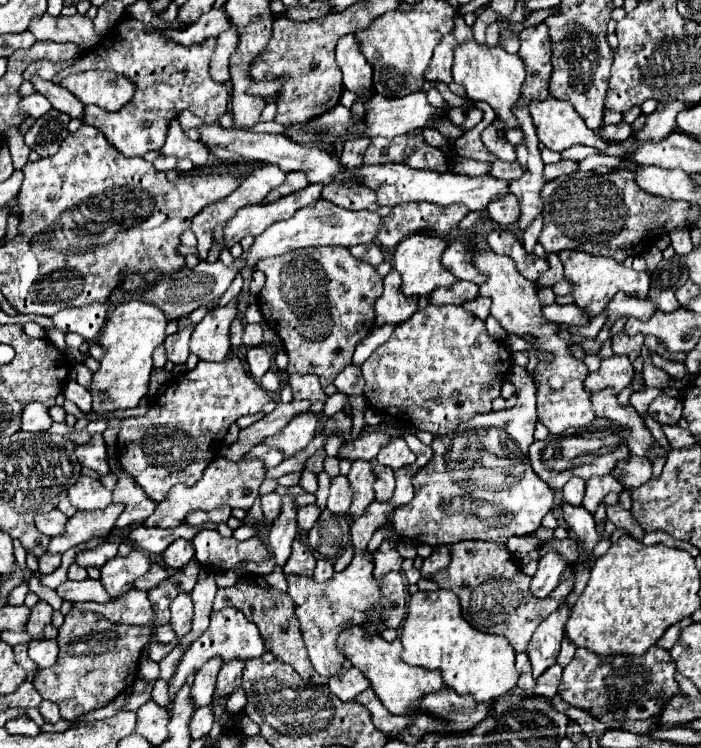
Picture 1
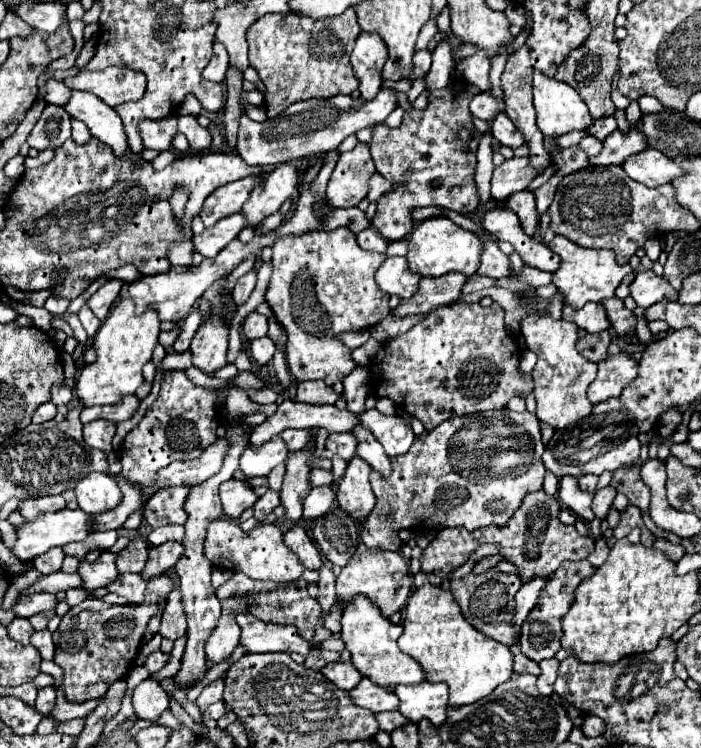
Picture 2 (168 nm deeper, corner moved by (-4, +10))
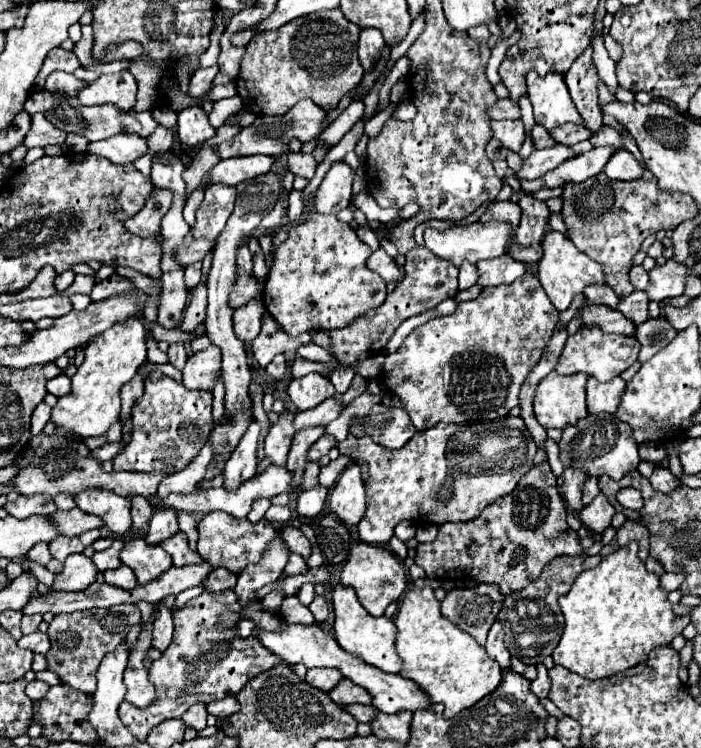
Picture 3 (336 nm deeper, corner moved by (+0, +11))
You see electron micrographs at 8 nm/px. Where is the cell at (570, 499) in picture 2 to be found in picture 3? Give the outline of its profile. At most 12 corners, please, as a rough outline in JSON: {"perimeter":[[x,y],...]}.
{"perimeter":[[564,469],[560,487],[568,509],[580,513],[586,473]]}

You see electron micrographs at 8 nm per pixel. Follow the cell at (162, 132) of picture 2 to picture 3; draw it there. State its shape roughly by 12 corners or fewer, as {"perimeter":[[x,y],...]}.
{"perimeter":[[40,91],[26,111],[46,113],[66,133],[98,141],[126,129],[150,137],[152,111],[86,107]]}

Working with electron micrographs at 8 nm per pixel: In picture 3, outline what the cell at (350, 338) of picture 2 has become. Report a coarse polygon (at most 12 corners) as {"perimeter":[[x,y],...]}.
{"perimeter":[[272,317],[262,321],[252,353],[260,367],[274,355],[312,343],[308,332],[286,337]]}

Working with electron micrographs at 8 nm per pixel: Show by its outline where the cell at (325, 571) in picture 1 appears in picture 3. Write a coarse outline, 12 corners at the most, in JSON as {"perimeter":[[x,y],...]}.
{"perimeter":[[316,595],[308,609],[318,623],[328,619],[328,603],[324,595]]}

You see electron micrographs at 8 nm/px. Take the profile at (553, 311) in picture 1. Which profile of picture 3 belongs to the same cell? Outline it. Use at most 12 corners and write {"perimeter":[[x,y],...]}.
{"perimeter":[[606,305],[580,307],[584,325],[604,333],[632,335],[636,329]]}

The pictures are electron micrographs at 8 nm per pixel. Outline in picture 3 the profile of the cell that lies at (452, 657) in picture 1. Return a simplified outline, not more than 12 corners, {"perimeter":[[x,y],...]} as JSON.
{"perimeter":[[414,587],[394,621],[400,675],[444,717],[500,685],[500,665]]}

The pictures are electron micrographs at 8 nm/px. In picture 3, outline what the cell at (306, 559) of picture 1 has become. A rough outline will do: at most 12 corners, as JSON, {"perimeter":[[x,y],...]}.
{"perimeter":[[292,525],[280,529],[284,545],[310,557],[310,541]]}

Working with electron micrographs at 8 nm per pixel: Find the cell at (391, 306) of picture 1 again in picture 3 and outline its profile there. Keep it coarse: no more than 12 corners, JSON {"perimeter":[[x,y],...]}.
{"perimeter":[[382,247],[366,267],[386,283],[400,283],[406,275]]}

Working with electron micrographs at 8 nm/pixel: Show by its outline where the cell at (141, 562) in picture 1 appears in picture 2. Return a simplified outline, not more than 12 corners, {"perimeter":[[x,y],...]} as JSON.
{"perimeter":[[102,552],[94,562],[80,560],[84,590],[118,578],[116,554]]}

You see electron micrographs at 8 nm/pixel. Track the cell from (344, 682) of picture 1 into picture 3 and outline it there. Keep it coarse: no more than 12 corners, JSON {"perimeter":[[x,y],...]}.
{"perimeter":[[308,669],[306,681],[322,691],[342,681],[340,669]]}

